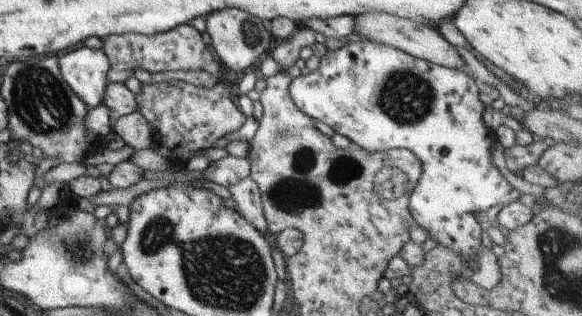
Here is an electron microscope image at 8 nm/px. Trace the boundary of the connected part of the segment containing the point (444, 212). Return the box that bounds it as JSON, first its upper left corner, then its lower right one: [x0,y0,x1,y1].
[289,39,519,275]

